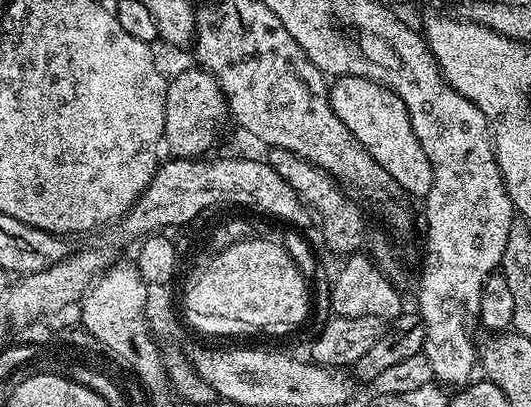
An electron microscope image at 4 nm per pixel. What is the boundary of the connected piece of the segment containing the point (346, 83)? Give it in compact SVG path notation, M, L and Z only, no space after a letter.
M346 74L338 77L330 85L329 99L331 108L347 128L379 160L379 164L401 186L406 195L414 194L417 200L423 200L431 192L431 164L411 128L411 120L403 100L382 82L372 82L369 78Z

